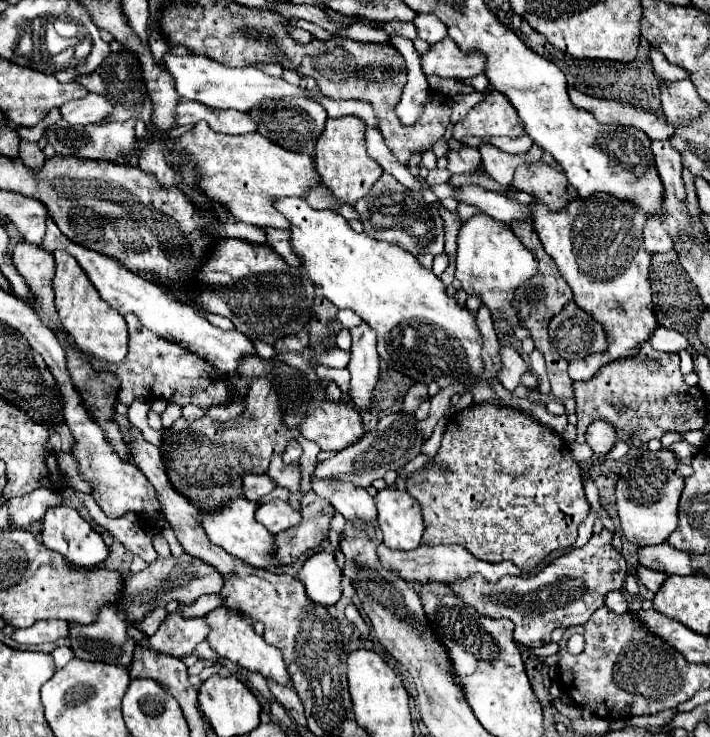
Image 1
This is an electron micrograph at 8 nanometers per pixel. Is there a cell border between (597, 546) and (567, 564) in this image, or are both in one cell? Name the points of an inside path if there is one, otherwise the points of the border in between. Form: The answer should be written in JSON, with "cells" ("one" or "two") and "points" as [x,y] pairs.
{"cells":"one","points":[[571,560]]}

